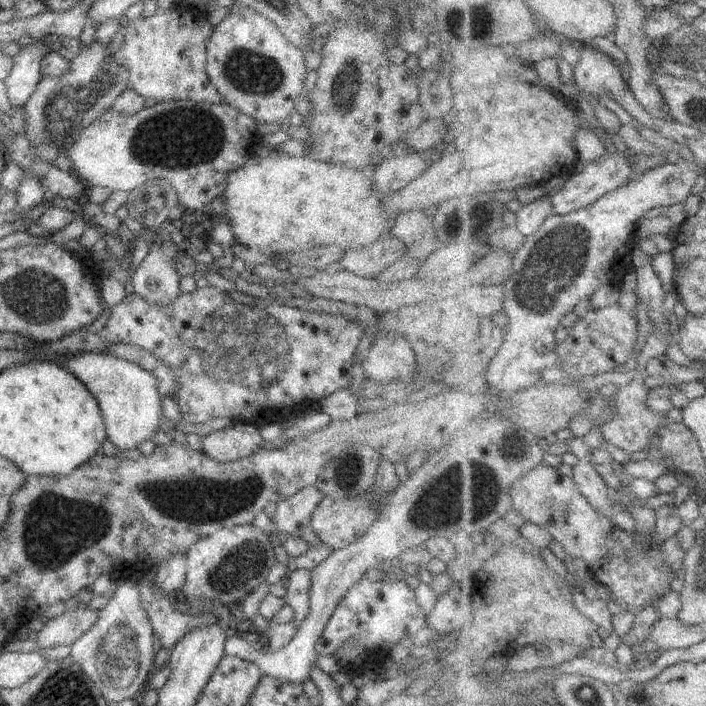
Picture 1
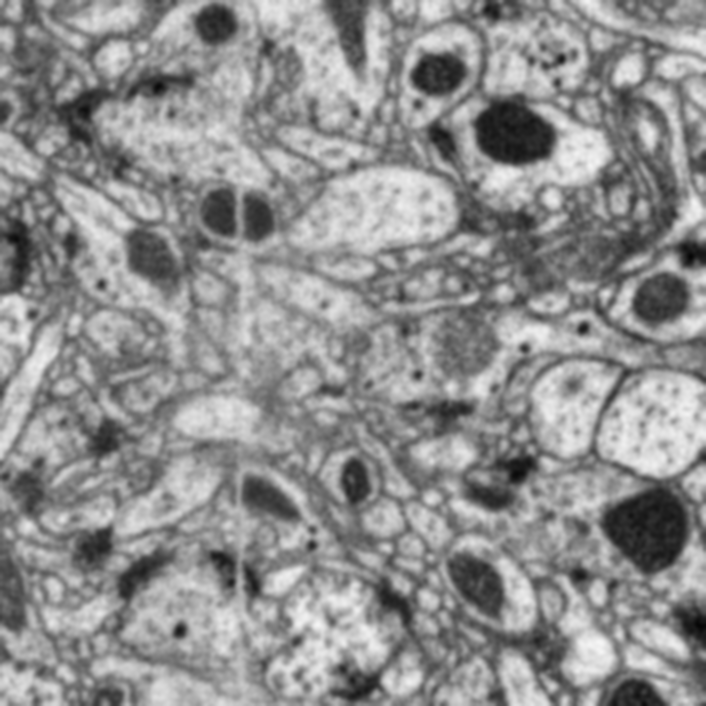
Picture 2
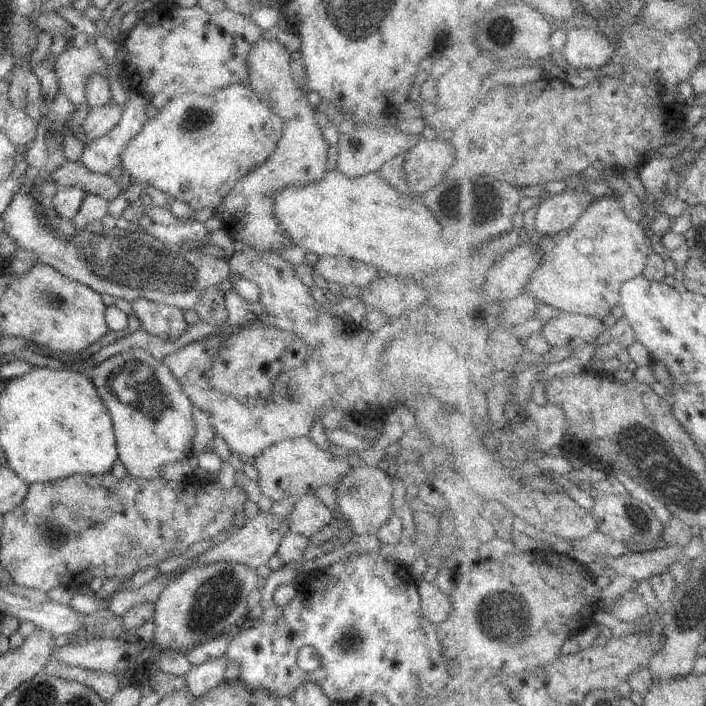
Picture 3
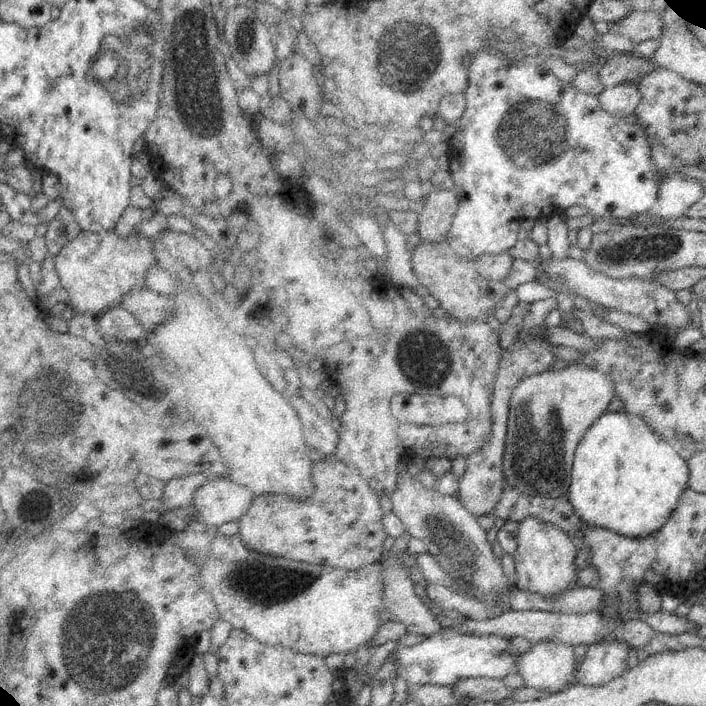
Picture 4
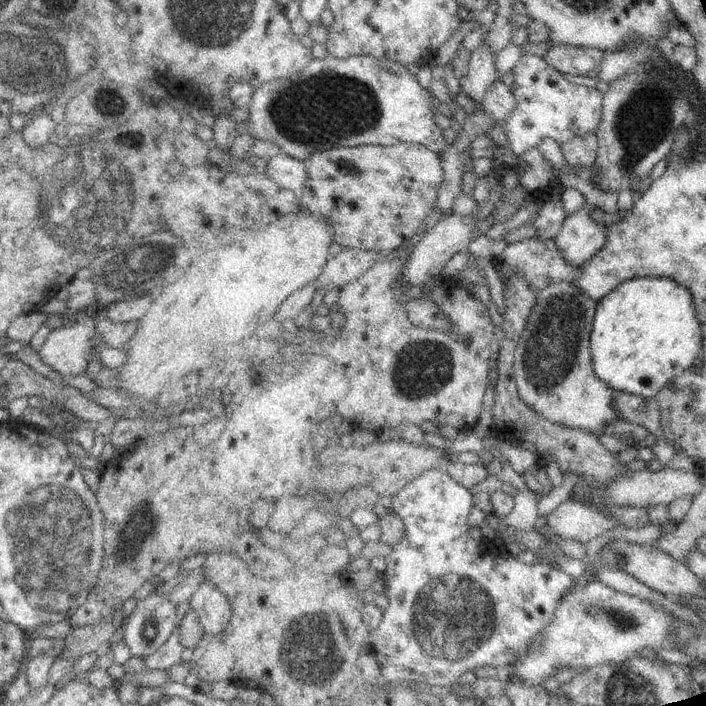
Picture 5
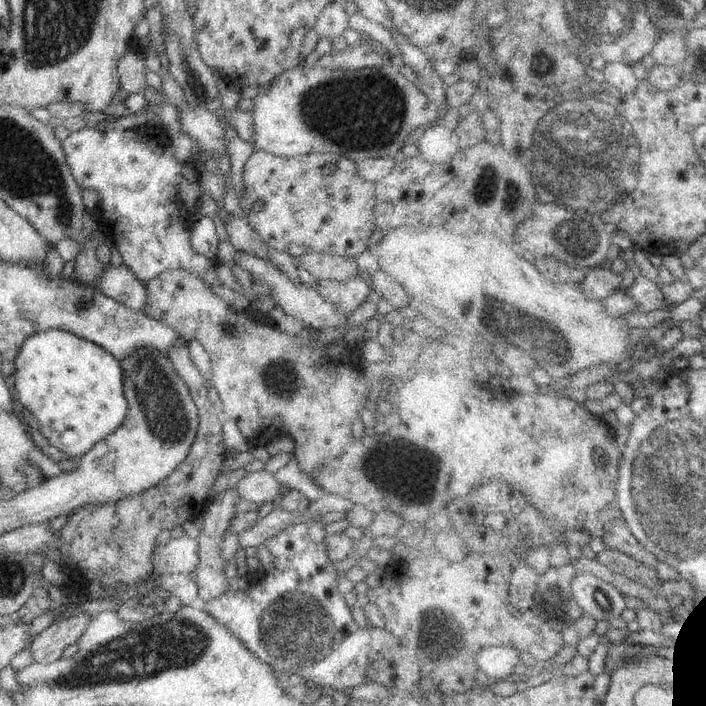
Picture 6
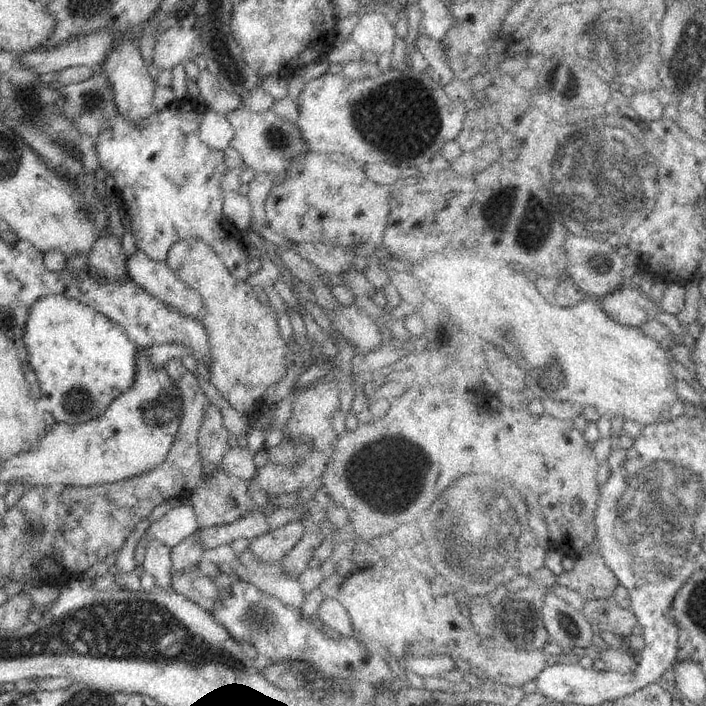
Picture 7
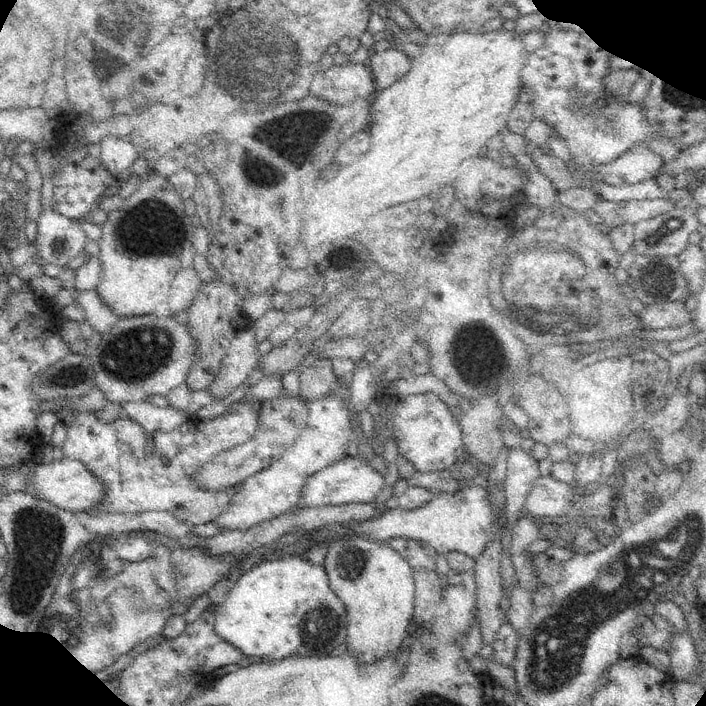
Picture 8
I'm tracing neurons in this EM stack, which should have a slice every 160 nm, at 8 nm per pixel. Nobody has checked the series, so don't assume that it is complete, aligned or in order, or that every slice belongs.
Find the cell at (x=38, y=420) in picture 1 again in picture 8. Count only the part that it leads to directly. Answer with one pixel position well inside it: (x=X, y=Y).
(x=283, y=607)

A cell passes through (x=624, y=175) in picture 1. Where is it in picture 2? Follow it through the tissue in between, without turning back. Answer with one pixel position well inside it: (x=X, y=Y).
(x=139, y=205)

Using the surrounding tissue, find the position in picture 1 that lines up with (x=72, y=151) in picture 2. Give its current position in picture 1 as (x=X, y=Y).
(x=633, y=151)

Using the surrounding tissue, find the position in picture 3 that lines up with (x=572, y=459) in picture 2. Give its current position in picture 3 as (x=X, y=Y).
(x=133, y=459)

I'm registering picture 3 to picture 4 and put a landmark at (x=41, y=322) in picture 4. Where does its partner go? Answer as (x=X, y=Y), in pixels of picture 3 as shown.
(x=612, y=177)

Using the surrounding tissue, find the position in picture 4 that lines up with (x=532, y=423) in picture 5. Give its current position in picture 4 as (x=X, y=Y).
(x=546, y=345)

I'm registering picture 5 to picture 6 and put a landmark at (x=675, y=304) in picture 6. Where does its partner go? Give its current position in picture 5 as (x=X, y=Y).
(x=27, y=359)

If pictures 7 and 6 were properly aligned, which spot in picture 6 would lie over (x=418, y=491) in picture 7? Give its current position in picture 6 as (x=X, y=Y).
(x=433, y=483)

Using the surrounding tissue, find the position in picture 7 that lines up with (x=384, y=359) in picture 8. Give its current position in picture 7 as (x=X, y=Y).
(x=357, y=385)

